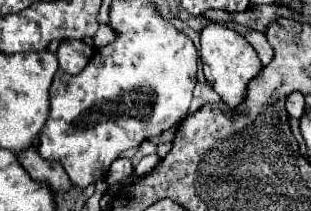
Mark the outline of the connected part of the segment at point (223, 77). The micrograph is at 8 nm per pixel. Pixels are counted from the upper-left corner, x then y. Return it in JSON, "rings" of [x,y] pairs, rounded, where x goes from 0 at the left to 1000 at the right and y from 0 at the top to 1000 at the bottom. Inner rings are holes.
{"rings":[[[678,104],[646,142],[640,256],[653,284],[653,341],[666,389],[704,436],[717,483],[730,483],[743,512],[762,502],[788,464],[788,398],[839,332],[839,294],[814,218],[749,133]]]}

